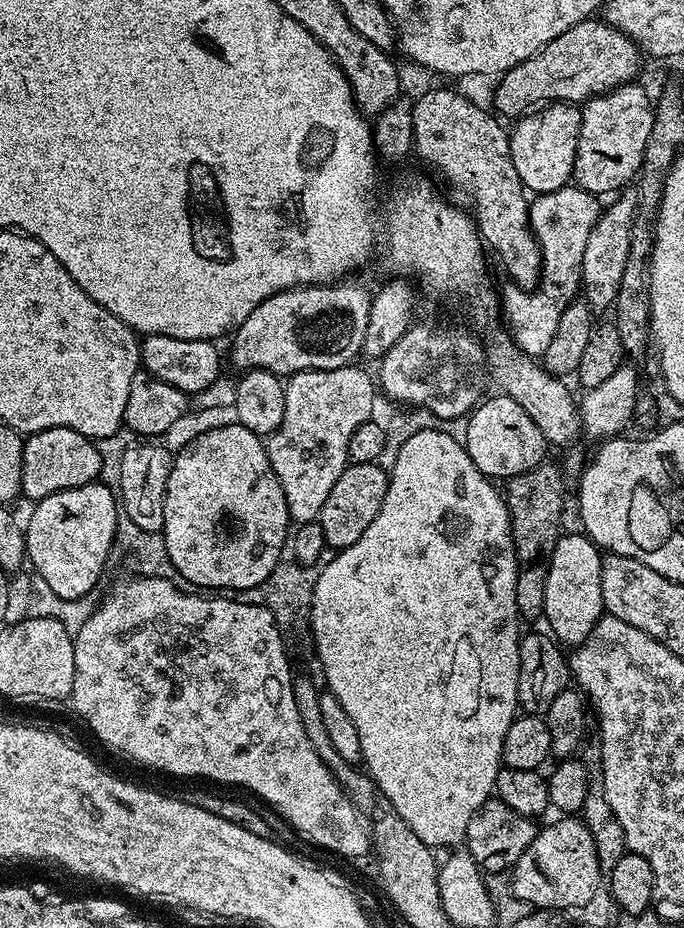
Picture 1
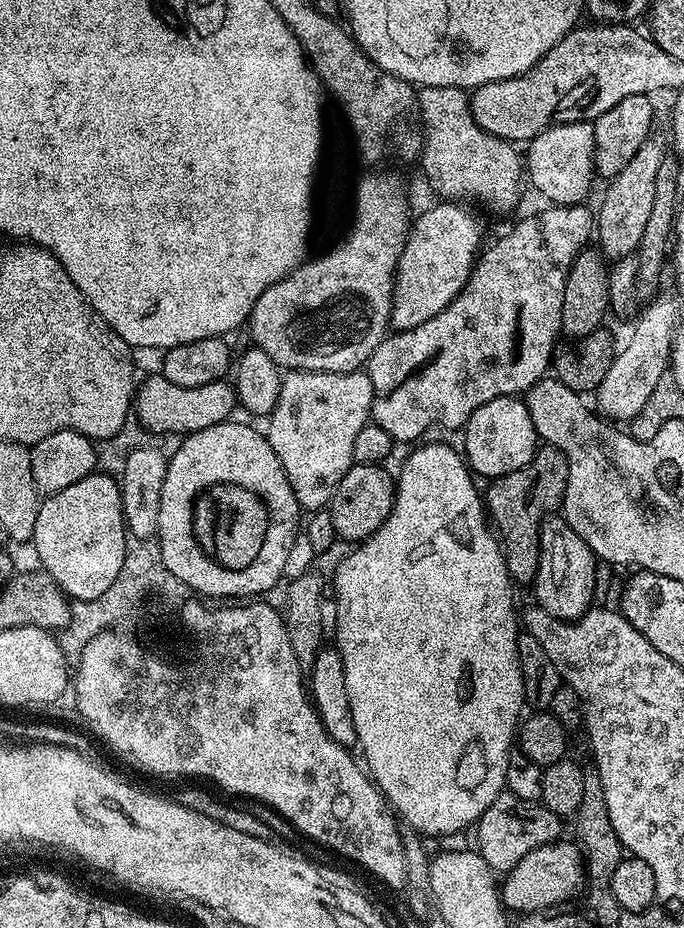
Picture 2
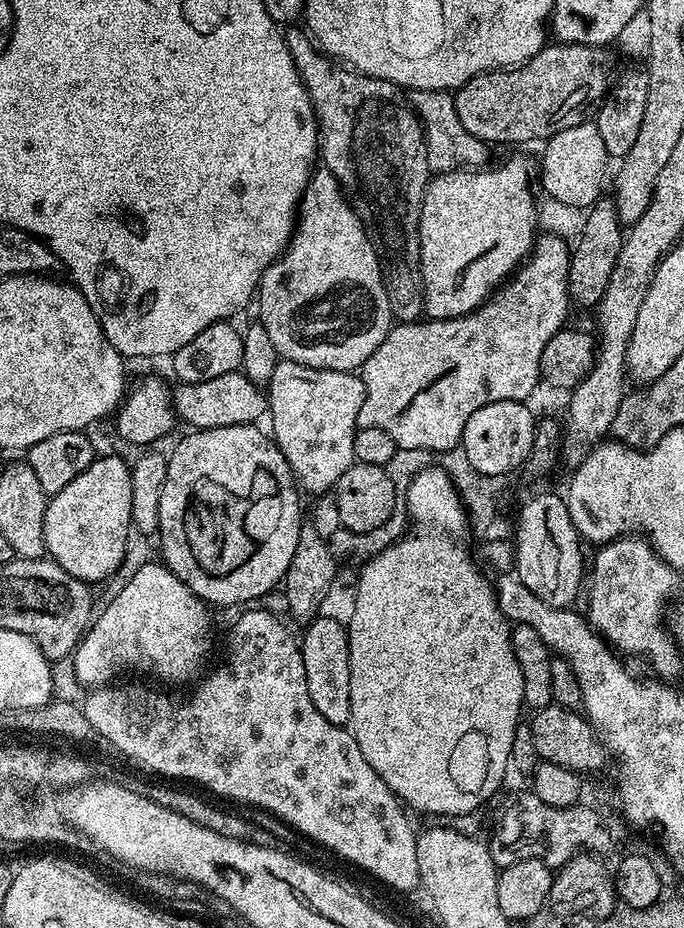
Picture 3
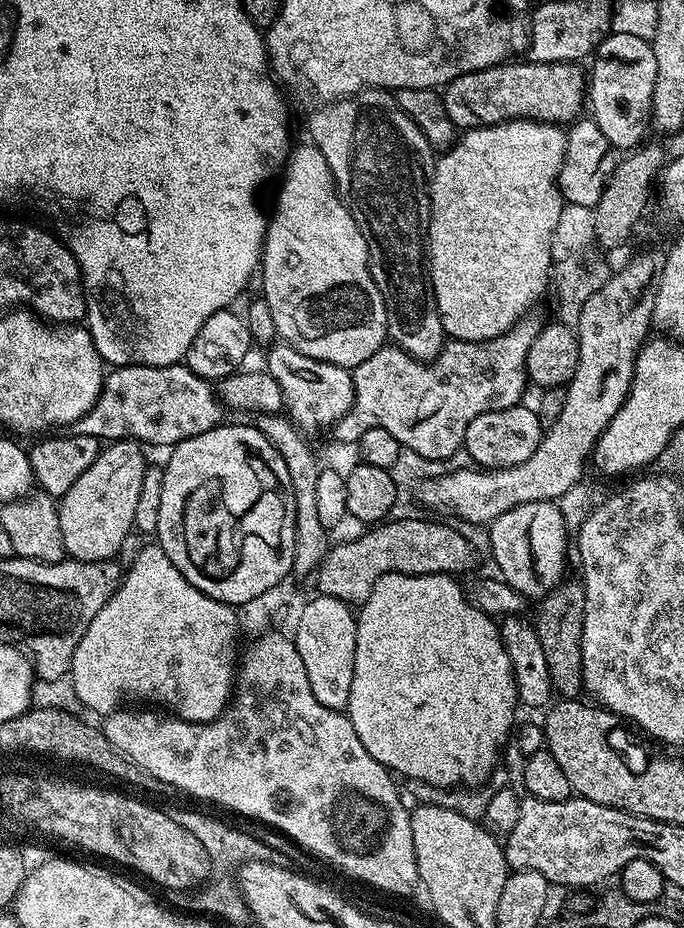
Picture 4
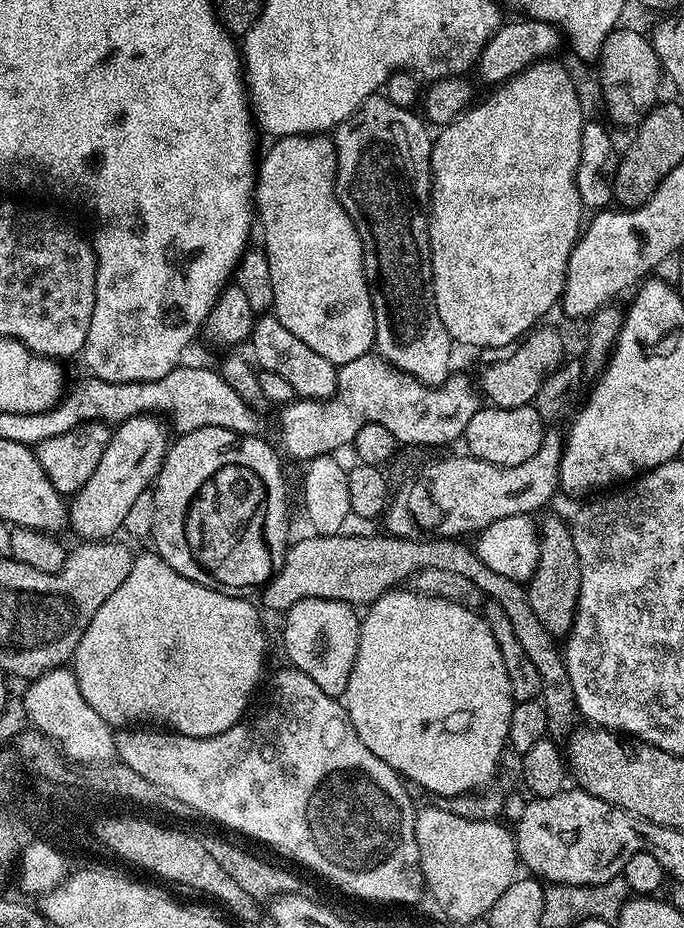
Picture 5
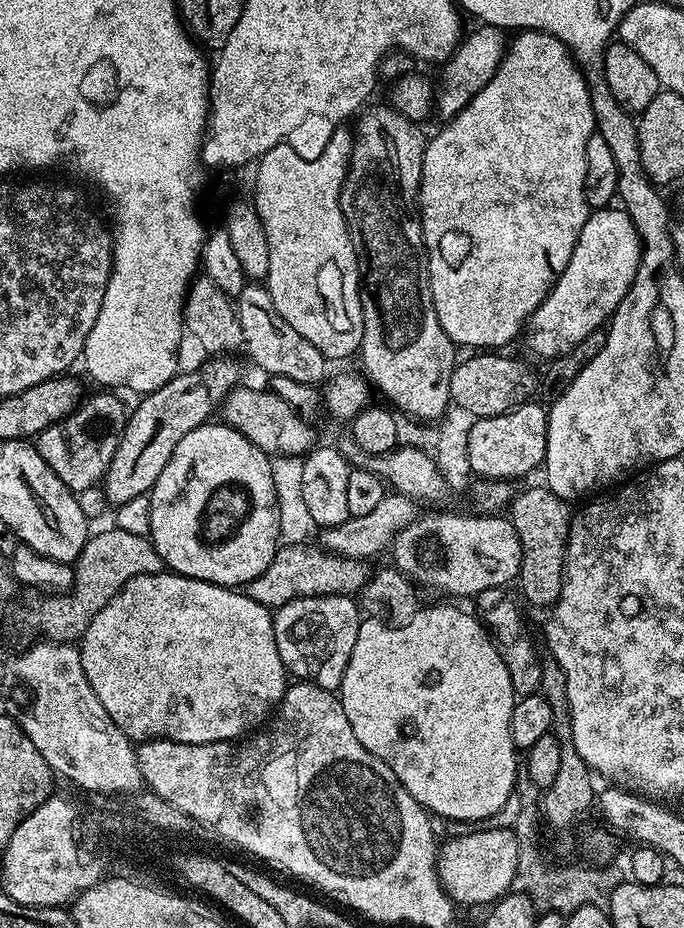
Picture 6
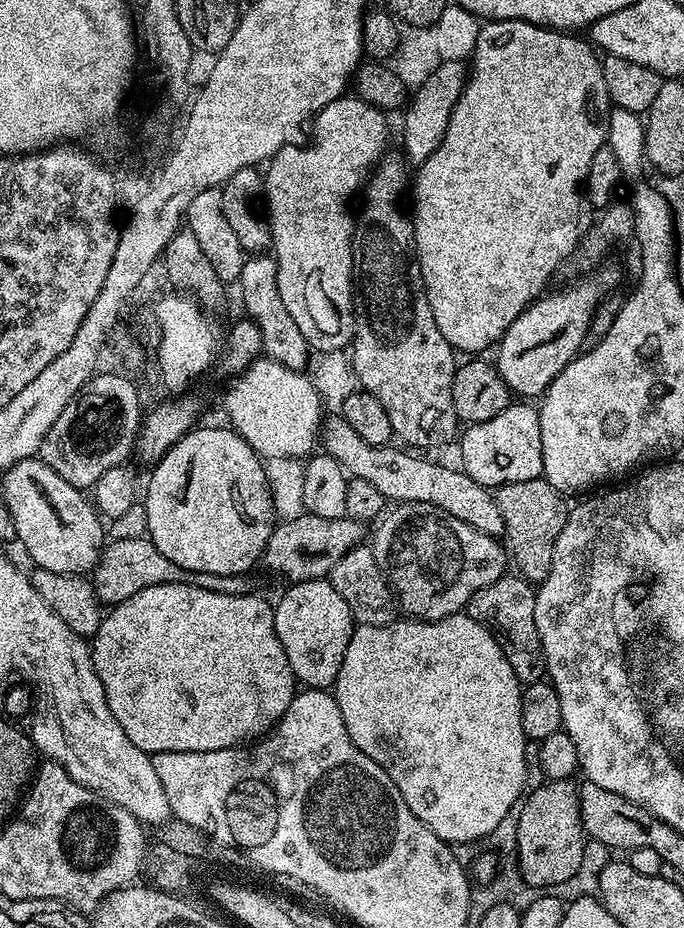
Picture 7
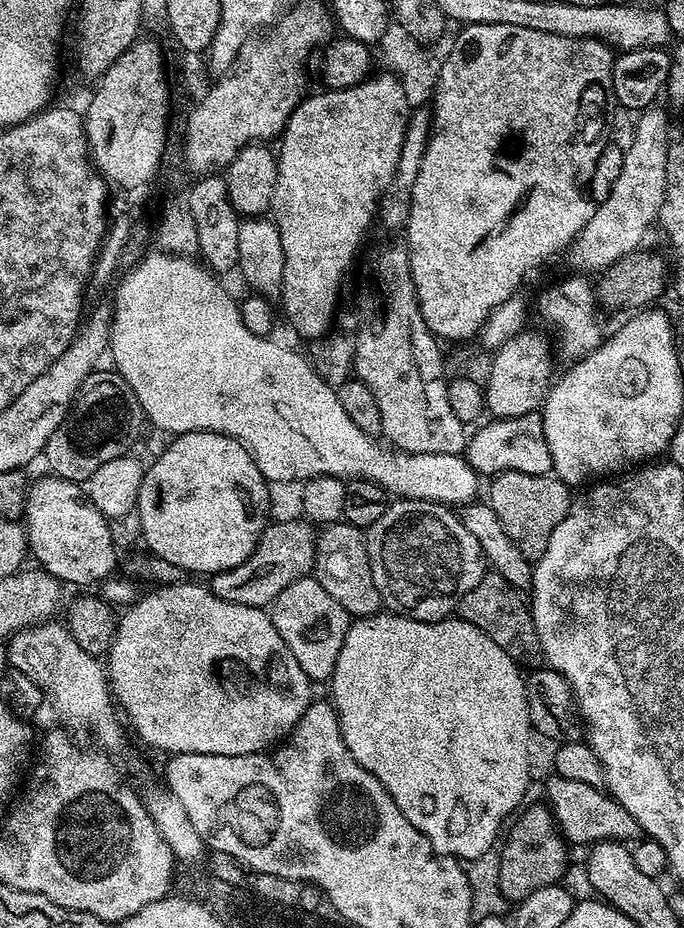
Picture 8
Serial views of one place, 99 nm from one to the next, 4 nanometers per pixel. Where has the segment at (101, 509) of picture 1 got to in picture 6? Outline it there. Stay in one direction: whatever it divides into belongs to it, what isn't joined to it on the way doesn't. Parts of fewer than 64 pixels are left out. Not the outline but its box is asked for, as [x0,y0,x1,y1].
[102,354,241,506]

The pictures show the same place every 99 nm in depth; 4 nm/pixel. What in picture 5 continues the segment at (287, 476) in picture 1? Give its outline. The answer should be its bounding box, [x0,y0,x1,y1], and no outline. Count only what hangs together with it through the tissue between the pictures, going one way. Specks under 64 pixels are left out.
[251,314,337,400]

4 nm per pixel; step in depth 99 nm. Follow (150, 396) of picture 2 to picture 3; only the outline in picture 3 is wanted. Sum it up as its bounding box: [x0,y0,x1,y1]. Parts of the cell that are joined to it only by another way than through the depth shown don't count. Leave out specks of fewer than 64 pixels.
[172,371,268,430]

